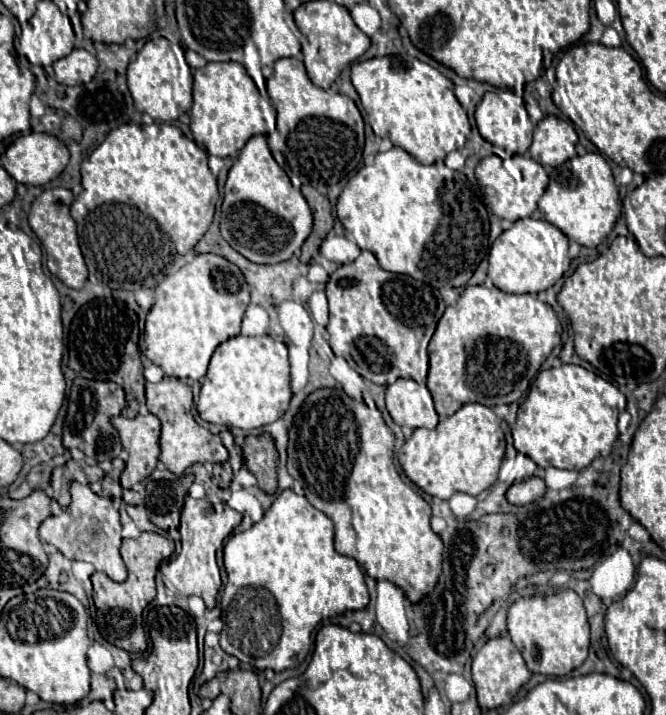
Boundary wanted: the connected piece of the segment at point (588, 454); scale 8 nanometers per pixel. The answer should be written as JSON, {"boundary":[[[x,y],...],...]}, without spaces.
{"boundary":[[[580,365],[540,371],[511,427],[514,447],[544,469],[586,469],[596,457],[610,455],[612,443],[618,439],[618,415],[624,407],[626,397],[612,383]]]}

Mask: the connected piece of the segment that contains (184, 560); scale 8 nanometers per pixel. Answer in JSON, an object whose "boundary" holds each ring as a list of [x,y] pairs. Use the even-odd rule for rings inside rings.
{"boundary":[[[185,497],[179,526],[182,549],[179,554],[174,554],[173,559],[164,561],[160,565],[164,585],[174,595],[180,595],[180,597],[198,595],[204,599],[208,609],[214,609],[216,597],[222,585],[216,553],[220,547],[223,547],[224,539],[232,533],[232,529],[240,525],[240,521],[242,521],[242,515],[224,503],[210,503],[206,499]]]}

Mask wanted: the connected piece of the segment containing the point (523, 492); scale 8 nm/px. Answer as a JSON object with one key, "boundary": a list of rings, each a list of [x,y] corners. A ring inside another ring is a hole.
{"boundary":[[[530,477],[530,479],[526,479],[526,481],[514,483],[514,485],[508,489],[506,499],[508,499],[512,505],[526,505],[526,503],[532,503],[532,501],[540,499],[544,493],[546,493],[546,483],[544,483],[544,479],[540,479],[540,477]]]}

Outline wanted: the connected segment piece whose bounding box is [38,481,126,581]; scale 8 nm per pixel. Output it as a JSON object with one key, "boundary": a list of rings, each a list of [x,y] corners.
{"boundary":[[[72,483],[72,503],[62,514],[56,517],[48,517],[42,521],[38,533],[44,543],[54,545],[64,557],[68,559],[78,559],[78,561],[88,561],[96,567],[96,571],[106,573],[112,581],[124,581],[126,579],[126,565],[120,557],[120,513],[114,509],[112,501],[106,497],[96,495],[88,485]]]}

